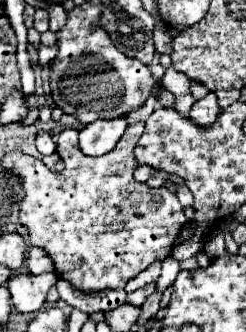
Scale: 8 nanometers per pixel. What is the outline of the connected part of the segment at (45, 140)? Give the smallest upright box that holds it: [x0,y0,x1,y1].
[37,131,55,155]

